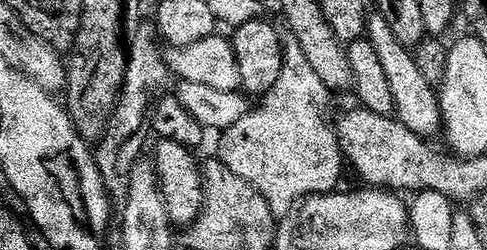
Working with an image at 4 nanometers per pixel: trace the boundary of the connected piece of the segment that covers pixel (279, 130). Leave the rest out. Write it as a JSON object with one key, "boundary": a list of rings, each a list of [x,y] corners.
{"boundary":[[[288,30],[280,33],[281,53],[283,54],[283,70],[279,74],[279,82],[275,82],[272,92],[264,97],[261,109],[250,111],[249,114],[227,130],[220,133],[221,163],[231,170],[243,182],[247,182],[265,199],[266,206],[273,211],[274,217],[284,218],[294,211],[310,196],[323,196],[338,187],[341,180],[341,164],[343,168],[343,153],[339,132],[336,127],[329,128],[325,120],[313,120],[309,112],[300,112],[293,100],[317,100],[327,92],[325,83],[315,74],[311,62],[307,62],[307,54],[303,54],[303,46],[299,46],[299,38]]]}

